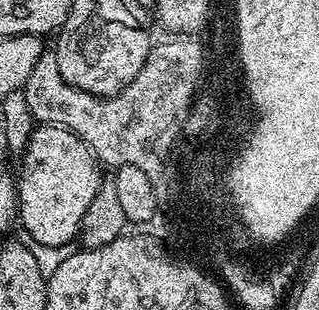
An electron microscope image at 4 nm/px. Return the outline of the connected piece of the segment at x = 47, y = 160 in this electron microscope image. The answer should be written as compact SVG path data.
M38 125L35 130L35 133L30 137L30 142L26 145L26 154L22 157L22 181L20 177L20 180L16 185L16 217L19 222L22 220L22 225L26 228L25 236L29 239L35 240L36 243L50 245L68 244L73 242L75 238L81 234L84 213L88 211L88 207L91 206L92 199L96 199L96 191L101 187L104 177L103 174L98 174L100 165L94 154L90 152L90 148L86 146L85 143L75 135L75 133L68 131L67 129L61 129L59 125Z

